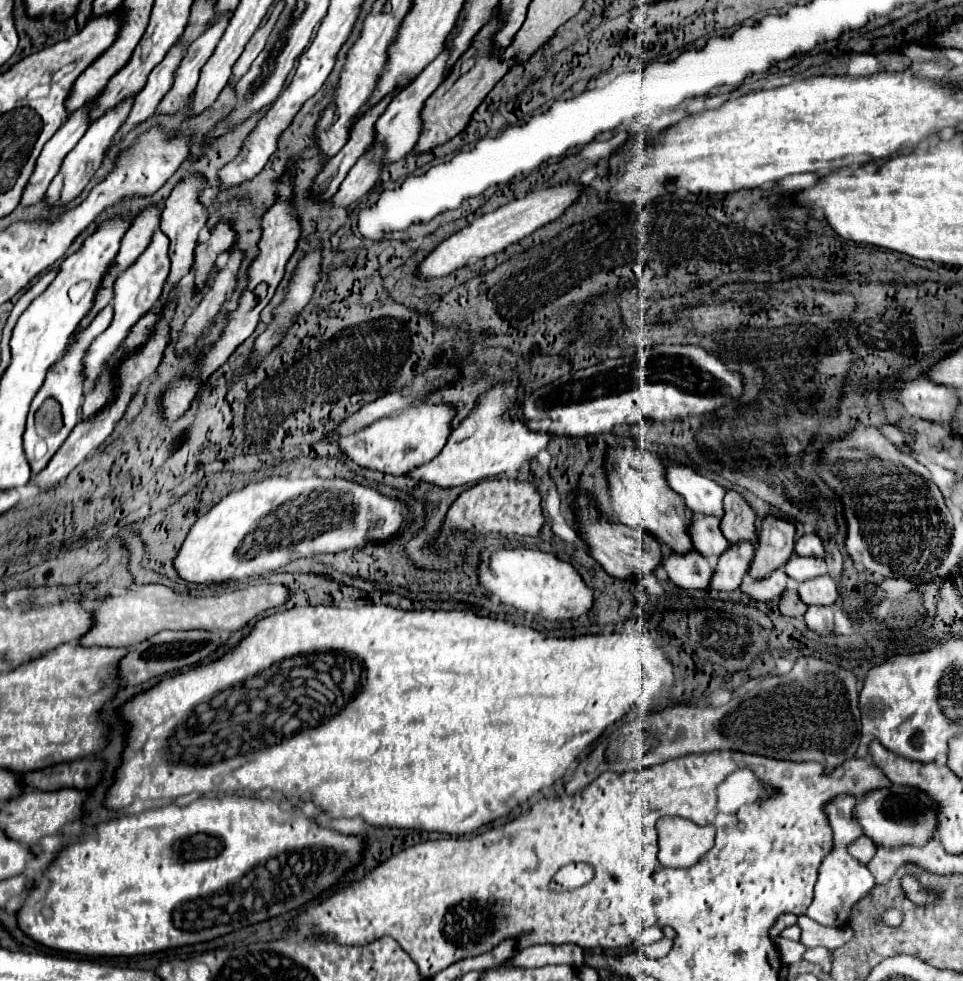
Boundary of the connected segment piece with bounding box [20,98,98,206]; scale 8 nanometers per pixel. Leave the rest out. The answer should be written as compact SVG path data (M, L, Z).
M98 98L92 102L86 102L80 110L74 110L68 116L68 120L64 122L64 126L60 126L60 130L52 136L52 140L46 142L46 146L36 162L36 170L34 170L34 174L32 174L24 194L22 194L22 200L20 200L22 206L32 206L34 202L38 202L46 194L52 178L60 170L64 156L86 134L86 130L90 126L90 112L96 106L98 106Z

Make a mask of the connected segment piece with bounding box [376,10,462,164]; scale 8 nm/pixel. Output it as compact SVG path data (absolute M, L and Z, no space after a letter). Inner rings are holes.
M460 10L460 14L458 14L458 18L456 18L452 30L448 32L448 38L444 40L444 48L442 48L444 54L440 52L440 54L418 74L418 78L416 78L410 86L406 86L406 88L392 100L392 104L386 108L386 112L384 112L384 114L380 116L380 120L376 122L376 142L384 142L384 144L386 144L386 158L388 158L386 164L404 158L404 156L416 146L416 142L418 142L418 138L420 138L420 132L422 132L422 118L420 118L420 114L422 114L424 102L434 94L434 90L436 90L436 88L444 82L444 78L446 78L446 66L448 66L448 58L450 58L450 52L452 52L450 42L452 42L452 40L456 38L456 34L460 32L460 26L462 26L462 10Z

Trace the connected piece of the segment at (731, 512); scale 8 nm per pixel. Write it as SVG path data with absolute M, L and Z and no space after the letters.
M726 490L724 510L726 510L726 514L720 522L720 530L728 538L728 542L732 542L732 544L742 542L742 540L756 542L756 538L758 538L758 516L738 492Z

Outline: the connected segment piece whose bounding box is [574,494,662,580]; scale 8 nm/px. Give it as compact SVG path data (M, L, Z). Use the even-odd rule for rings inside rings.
M586 494L576 498L574 508L576 508L576 516L578 516L578 526L584 534L584 542L592 550L592 558L598 560L610 576L622 578L622 580L628 580L634 576L650 576L660 566L662 546L660 546L660 542L656 542L656 538L652 534L648 534L648 532L642 534L626 524L616 524L616 522L602 518L592 508L592 500Z

